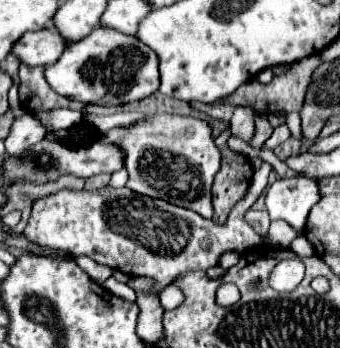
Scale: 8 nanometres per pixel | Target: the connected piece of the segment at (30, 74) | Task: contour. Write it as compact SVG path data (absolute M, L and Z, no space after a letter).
M20 64L18 96L20 96L20 104L24 106L24 110L28 110L28 112L32 110L34 114L36 112L50 112L50 110L56 110L56 108L72 108L72 110L82 112L86 108L86 104L56 94L48 86L48 82L44 78L44 70L46 70L44 66L32 68L32 66Z

